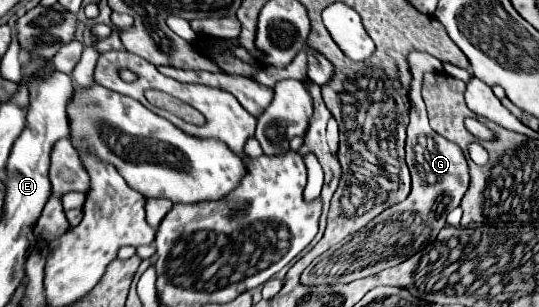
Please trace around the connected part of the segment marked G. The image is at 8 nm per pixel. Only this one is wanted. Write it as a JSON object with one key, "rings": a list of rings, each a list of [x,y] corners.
{"rings":[[[411,52],[407,60],[413,72],[413,88],[409,92],[411,122],[407,126],[405,160],[413,178],[413,190],[407,200],[383,210],[361,232],[351,234],[351,254],[357,254],[357,250],[423,250],[429,242],[437,238],[439,230],[445,226],[447,214],[459,206],[463,194],[469,188],[469,166],[461,148],[431,130],[421,98],[423,74],[442,72],[443,62],[423,52]]]}

